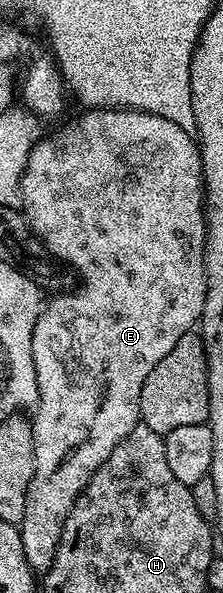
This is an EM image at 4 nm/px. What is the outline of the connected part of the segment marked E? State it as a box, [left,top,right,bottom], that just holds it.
[18,108,207,575]

